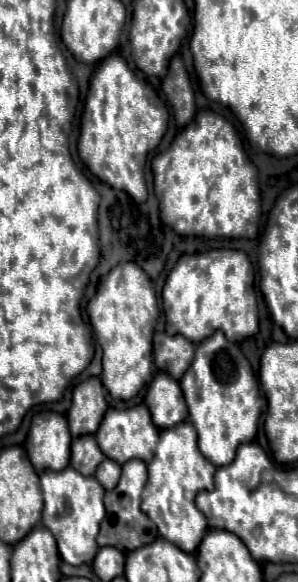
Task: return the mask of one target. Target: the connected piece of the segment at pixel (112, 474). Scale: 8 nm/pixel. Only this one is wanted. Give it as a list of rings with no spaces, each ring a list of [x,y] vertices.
[[[106,458],[98,470],[96,470],[96,480],[106,488],[106,490],[112,490],[116,486],[116,482],[120,480],[120,464],[118,462],[112,462],[110,458]]]

